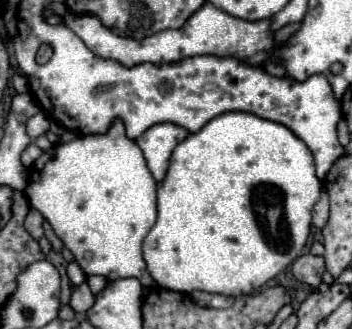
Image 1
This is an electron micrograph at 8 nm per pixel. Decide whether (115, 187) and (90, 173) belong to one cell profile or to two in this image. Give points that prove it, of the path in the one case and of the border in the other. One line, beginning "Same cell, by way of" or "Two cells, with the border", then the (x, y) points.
Same cell, by way of (107, 174)

